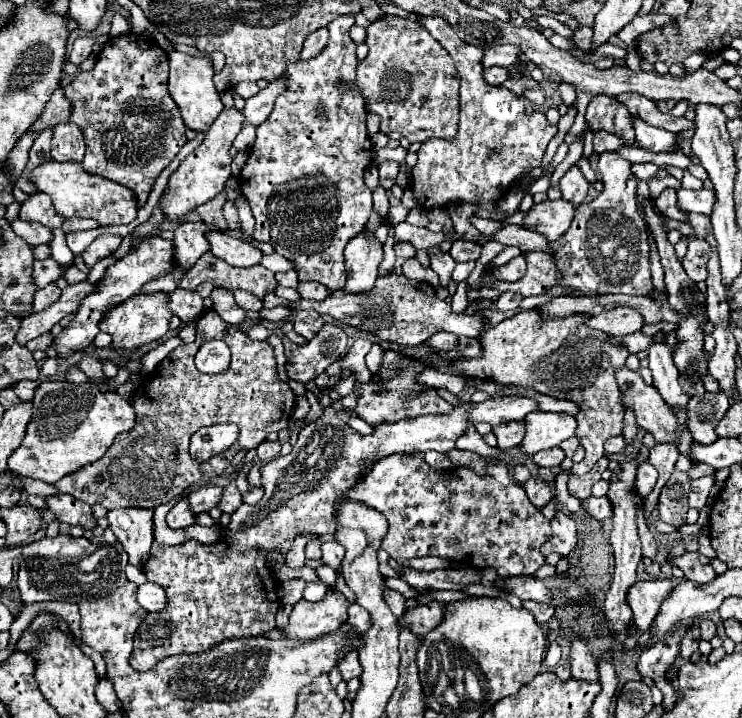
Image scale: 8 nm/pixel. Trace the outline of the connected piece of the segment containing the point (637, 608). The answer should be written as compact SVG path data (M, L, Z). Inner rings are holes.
M668 578L642 580L630 588L628 602L634 612L634 622L638 626L638 634L634 638L628 638L626 642L622 642L622 650L618 654L626 654L628 650L632 650L638 644L638 636L650 628L652 620L656 618L656 614L660 610L662 600L670 594L670 588L674 588L674 584Z

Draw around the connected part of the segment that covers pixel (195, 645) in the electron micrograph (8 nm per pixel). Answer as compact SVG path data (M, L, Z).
M500 396L500 398L490 398L474 408L454 408L446 416L418 416L418 418L406 418L402 422L394 424L382 424L374 428L374 434L370 436L360 436L356 430L352 430L346 420L340 414L328 414L318 418L316 422L306 424L300 434L296 444L292 446L292 452L286 456L274 458L274 462L268 462L260 468L262 482L264 482L264 498L256 506L242 504L234 514L230 524L224 528L224 536L220 542L210 545L200 544L198 540L186 540L178 546L166 546L154 542L152 552L150 552L150 562L144 566L144 574L150 582L160 584L166 590L166 596L170 598L170 606L162 612L152 612L146 616L146 620L140 624L136 638L134 638L134 652L130 656L130 664L134 670L146 672L152 670L160 660L172 656L172 654L194 654L194 652L204 652L210 650L214 644L226 640L226 638L242 638L242 636L260 636L264 632L270 632L276 628L274 616L276 610L280 608L278 602L278 582L266 568L266 552L272 548L280 548L282 552L288 552L296 528L308 530L314 534L332 534L336 528L334 520L334 506L336 500L356 484L356 478L362 470L362 466L368 462L372 466L380 458L388 454L412 454L412 452L426 452L426 450L436 450L446 454L448 450L454 448L456 440L464 434L466 430L466 420L472 420L474 424L478 422L488 422L492 426L502 424L502 422L512 422L512 420L524 420L526 414L532 410L538 410L538 402L534 398L526 396Z

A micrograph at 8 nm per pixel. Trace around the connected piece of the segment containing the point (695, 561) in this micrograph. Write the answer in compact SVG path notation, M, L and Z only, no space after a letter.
M684 552L680 558L672 560L672 564L676 564L688 580L694 580L698 584L706 584L712 578L716 578L714 568L710 566L710 560L700 552Z

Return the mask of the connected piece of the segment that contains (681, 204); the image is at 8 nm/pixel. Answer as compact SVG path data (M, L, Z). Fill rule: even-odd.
M678 190L678 208L684 212L700 212L710 216L712 208L716 204L716 196L714 190Z

